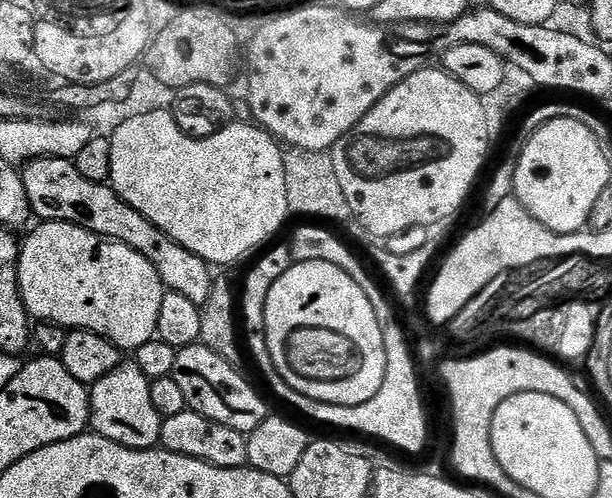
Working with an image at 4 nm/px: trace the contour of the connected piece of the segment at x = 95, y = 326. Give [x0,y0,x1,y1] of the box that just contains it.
[16,221,166,353]

